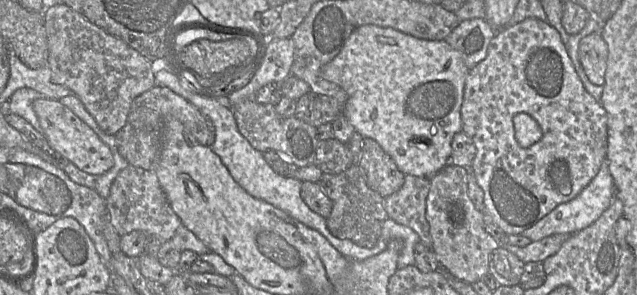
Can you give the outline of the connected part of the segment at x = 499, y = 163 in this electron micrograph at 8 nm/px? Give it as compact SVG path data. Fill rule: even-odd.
M527 18L522 22L508 25L496 31L489 43L487 55L480 63L470 69L465 82L464 98L461 106L462 131L467 134L476 146L476 156L470 167L470 172L475 176L478 185L484 192L484 210L486 217L490 217L506 235L521 234L526 229L536 224L540 219L550 213L559 204L575 198L598 174L607 154L607 113L601 103L585 89L578 76L571 58L563 43L560 33L547 21ZM518 113L529 114L541 127L542 138L529 148L522 148L515 139L513 117Z

